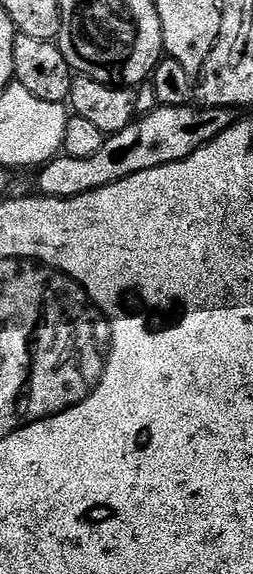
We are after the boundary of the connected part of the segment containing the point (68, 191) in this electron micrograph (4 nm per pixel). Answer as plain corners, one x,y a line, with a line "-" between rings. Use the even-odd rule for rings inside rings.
163,106
149,114
140,115
118,134
106,137
103,148
93,156
71,158
58,156
36,171
37,186
46,198
74,198
90,194
107,184
115,184
135,172
166,166
191,156
223,132
230,130
235,121
234,111
227,106

